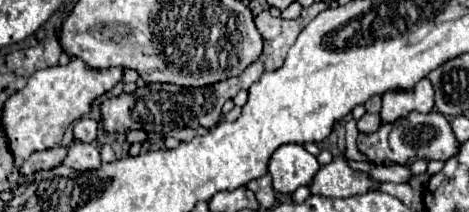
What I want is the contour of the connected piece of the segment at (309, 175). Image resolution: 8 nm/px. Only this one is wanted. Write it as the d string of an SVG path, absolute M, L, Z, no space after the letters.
M300 144L280 146L268 162L272 186L280 194L292 194L298 186L310 184L318 168L318 160Z

